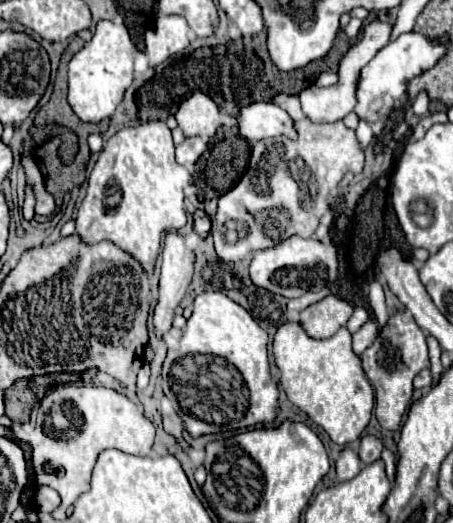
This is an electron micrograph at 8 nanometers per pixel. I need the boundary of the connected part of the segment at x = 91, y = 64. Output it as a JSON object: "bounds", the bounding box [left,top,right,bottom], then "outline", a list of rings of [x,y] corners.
{"bounds":[69,21,133,123],"outline":[[[99,21],[95,33],[83,49],[79,49],[69,61],[69,105],[81,121],[99,123],[111,117],[121,103],[125,89],[133,81],[133,41],[125,25],[113,21]]]}

